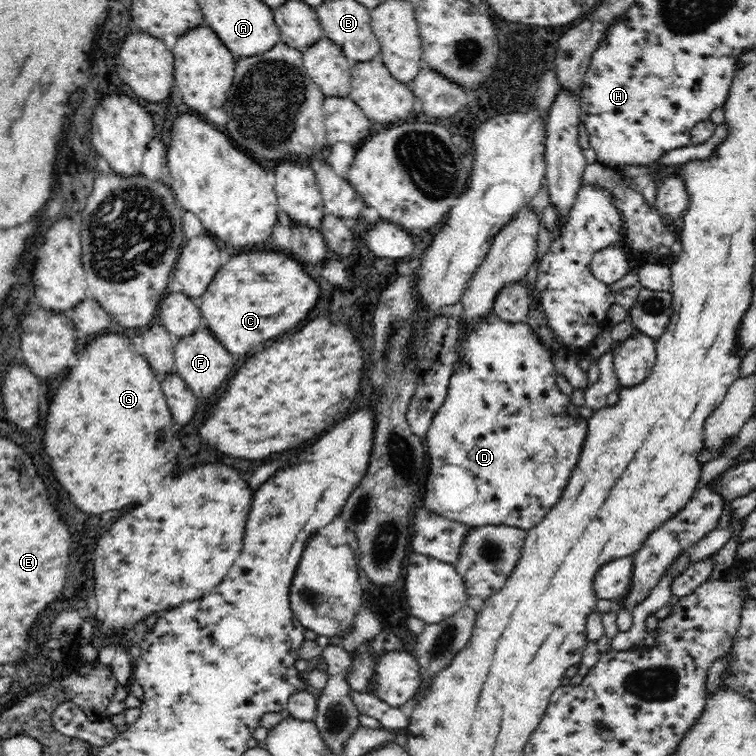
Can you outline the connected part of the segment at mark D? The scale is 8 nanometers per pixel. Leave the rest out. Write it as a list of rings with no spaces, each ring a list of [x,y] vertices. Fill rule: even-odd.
[[[496,313],[482,315],[469,329],[465,330],[459,343],[459,355],[455,369],[450,377],[450,385],[442,405],[432,417],[429,431],[423,436],[428,452],[428,464],[426,464],[425,484],[420,496],[419,505],[430,512],[435,512],[448,520],[459,522],[468,527],[479,527],[484,525],[506,525],[515,526],[525,531],[533,529],[540,524],[554,504],[560,500],[572,473],[578,466],[582,454],[582,446],[588,434],[588,421],[577,411],[568,395],[564,395],[554,380],[556,378],[556,367],[552,360],[553,350],[540,344],[538,336],[533,328],[525,322],[508,322]]]

